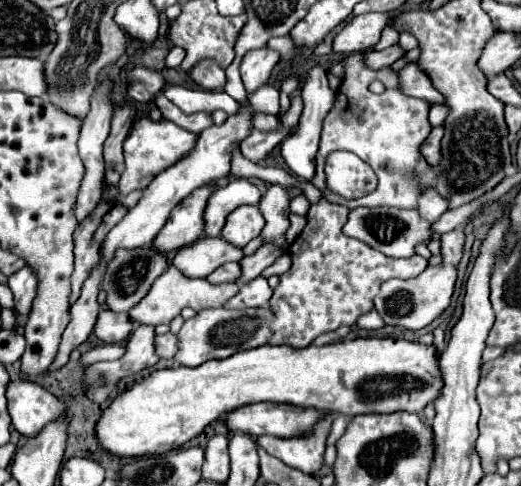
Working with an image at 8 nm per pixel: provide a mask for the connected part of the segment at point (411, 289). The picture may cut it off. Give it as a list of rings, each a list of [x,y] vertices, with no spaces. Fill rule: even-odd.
[[[455,265],[427,267],[421,275],[413,279],[389,279],[381,285],[379,295],[375,297],[375,309],[379,311],[387,325],[401,325],[413,331],[423,329],[449,307],[455,279],[457,279]]]

